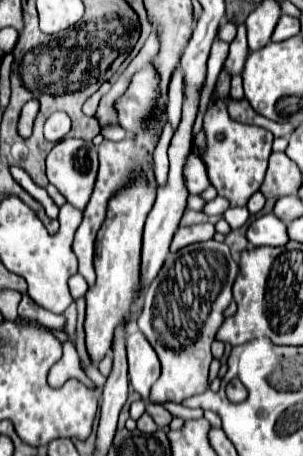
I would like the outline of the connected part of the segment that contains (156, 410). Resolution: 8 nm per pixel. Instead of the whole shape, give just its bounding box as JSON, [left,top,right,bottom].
[146,404,172,428]

